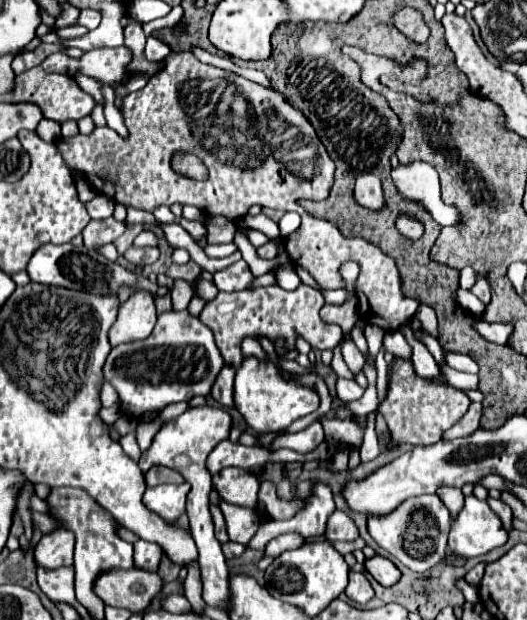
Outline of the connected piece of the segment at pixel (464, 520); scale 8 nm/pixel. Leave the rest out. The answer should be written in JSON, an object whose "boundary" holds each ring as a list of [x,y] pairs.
{"boundary":[[[468,496],[466,504],[452,524],[448,548],[464,558],[482,556],[508,542],[508,532],[502,528],[498,514],[494,514],[488,502]]]}

